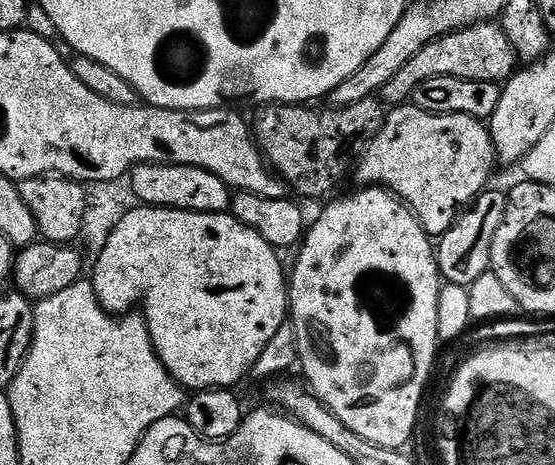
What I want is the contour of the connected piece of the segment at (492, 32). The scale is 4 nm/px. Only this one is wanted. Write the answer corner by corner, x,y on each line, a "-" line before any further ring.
484,22
463,28
459,32
450,32
447,36
429,42
377,94
384,105
398,106
410,101
413,90
426,82
428,78
469,78
473,82
506,82
517,71
517,57
509,38
502,27
495,22

